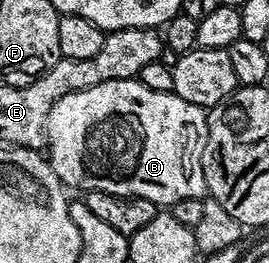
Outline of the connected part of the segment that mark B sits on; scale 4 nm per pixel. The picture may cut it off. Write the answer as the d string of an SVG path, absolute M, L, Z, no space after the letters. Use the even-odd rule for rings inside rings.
M114 79L105 81L101 85L93 85L89 89L81 89L61 97L51 106L47 115L47 129L45 132L45 155L49 160L53 173L63 182L64 187L74 189L80 187L83 193L100 191L114 195L128 195L129 197L145 197L145 201L153 201L157 205L170 205L181 201L185 197L203 199L207 195L207 182L203 168L203 154L207 148L207 111L202 107L193 105L174 93L157 93L157 89L149 89L138 79Z

